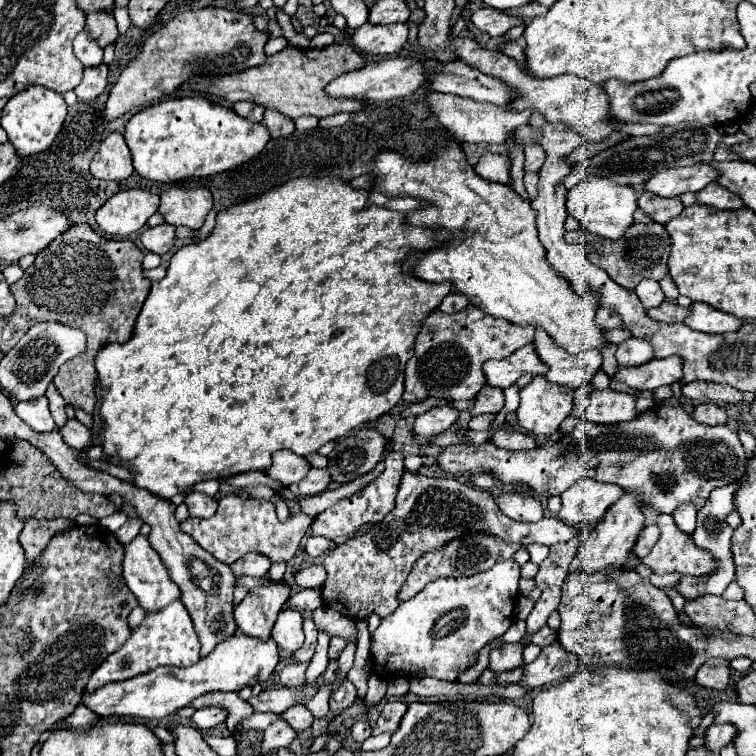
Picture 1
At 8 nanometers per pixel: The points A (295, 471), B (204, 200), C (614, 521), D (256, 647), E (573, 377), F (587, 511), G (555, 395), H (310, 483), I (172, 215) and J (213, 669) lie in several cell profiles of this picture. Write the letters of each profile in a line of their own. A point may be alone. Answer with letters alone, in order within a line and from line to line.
A
B I
C
D J
E
F
G
H

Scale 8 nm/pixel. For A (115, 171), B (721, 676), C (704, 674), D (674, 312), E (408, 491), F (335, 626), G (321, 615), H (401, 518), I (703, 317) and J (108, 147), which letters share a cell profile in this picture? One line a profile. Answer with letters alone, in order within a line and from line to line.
A J
B C
D
E H
F G
I

